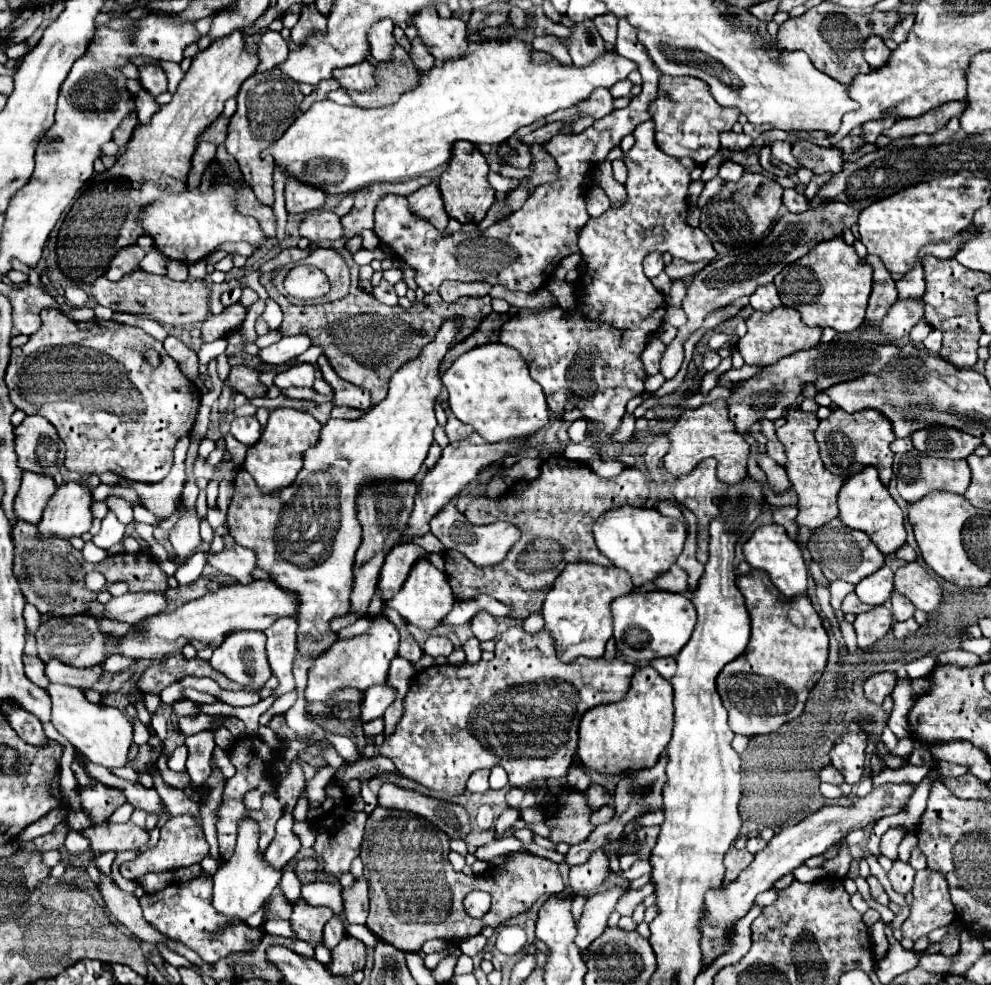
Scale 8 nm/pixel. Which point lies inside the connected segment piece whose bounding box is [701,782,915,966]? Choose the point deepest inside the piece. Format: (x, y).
(724, 906)

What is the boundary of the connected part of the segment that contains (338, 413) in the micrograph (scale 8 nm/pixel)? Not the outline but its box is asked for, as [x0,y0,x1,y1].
[331,406,363,420]

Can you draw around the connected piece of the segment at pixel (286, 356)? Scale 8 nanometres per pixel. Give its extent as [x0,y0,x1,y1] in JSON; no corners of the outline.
[259,334,311,366]

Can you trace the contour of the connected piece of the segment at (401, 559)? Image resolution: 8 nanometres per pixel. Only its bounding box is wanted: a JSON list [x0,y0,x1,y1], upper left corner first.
[377,542,427,600]

